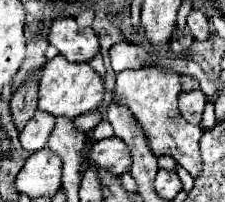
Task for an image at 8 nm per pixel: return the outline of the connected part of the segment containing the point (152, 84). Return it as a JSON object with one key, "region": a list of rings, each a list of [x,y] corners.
{"region":[[[148,63],[140,71],[122,71],[116,79],[114,95],[130,107],[136,119],[142,123],[142,129],[148,137],[150,151],[158,155],[174,157],[194,179],[202,173],[202,157],[198,149],[198,141],[202,137],[202,129],[190,125],[182,119],[178,111],[178,93],[180,93],[180,73],[158,69],[154,63]]]}

